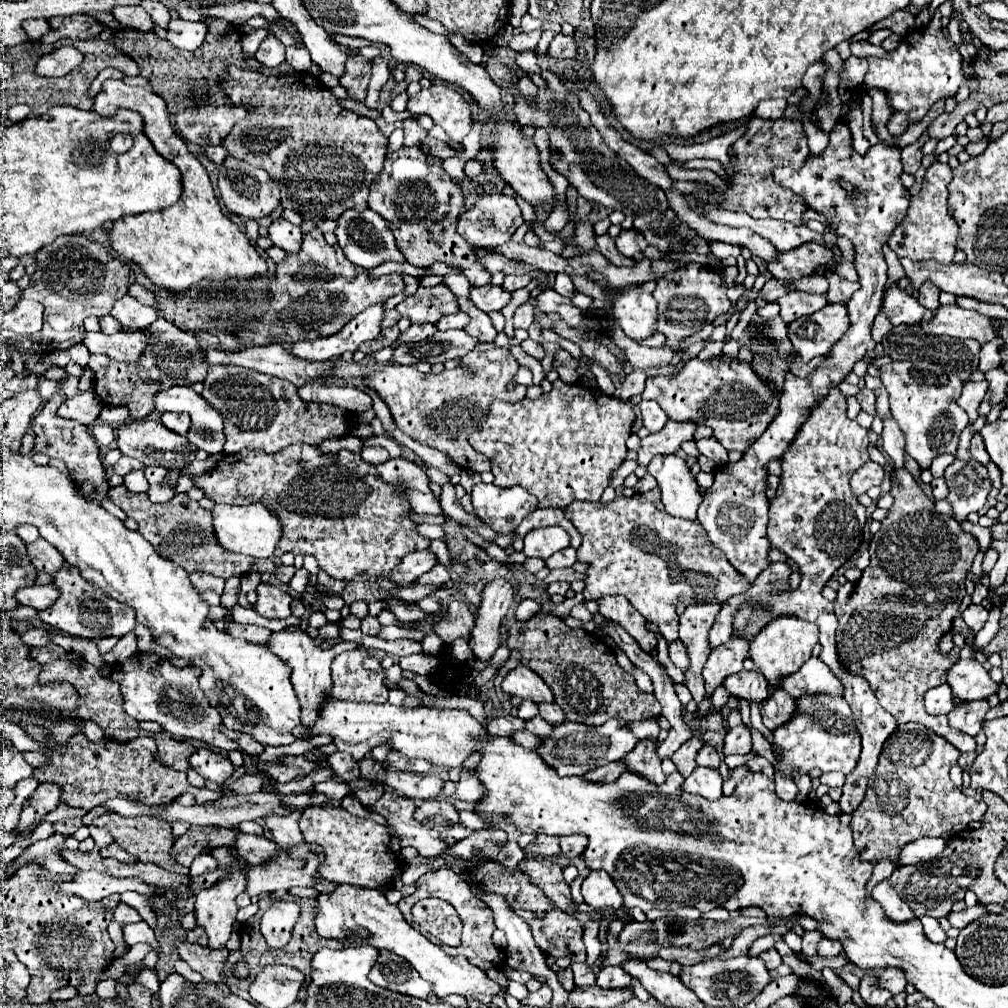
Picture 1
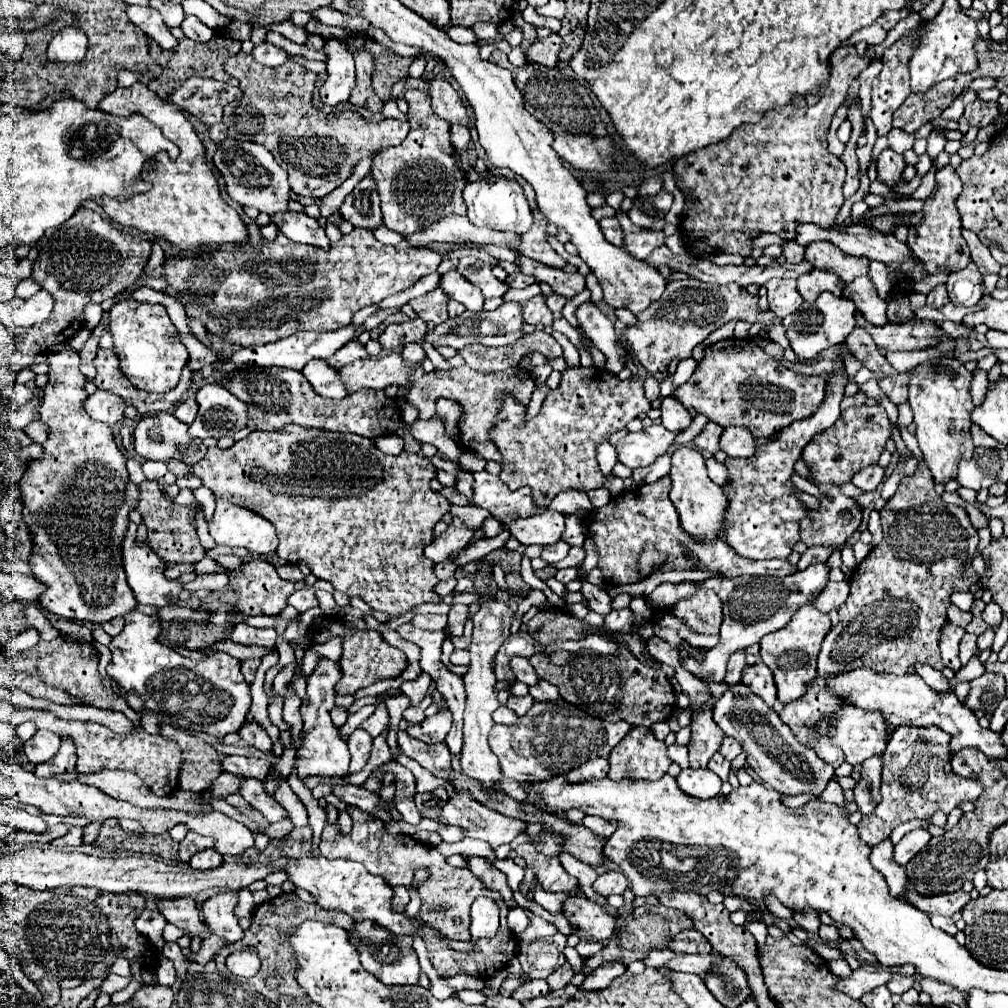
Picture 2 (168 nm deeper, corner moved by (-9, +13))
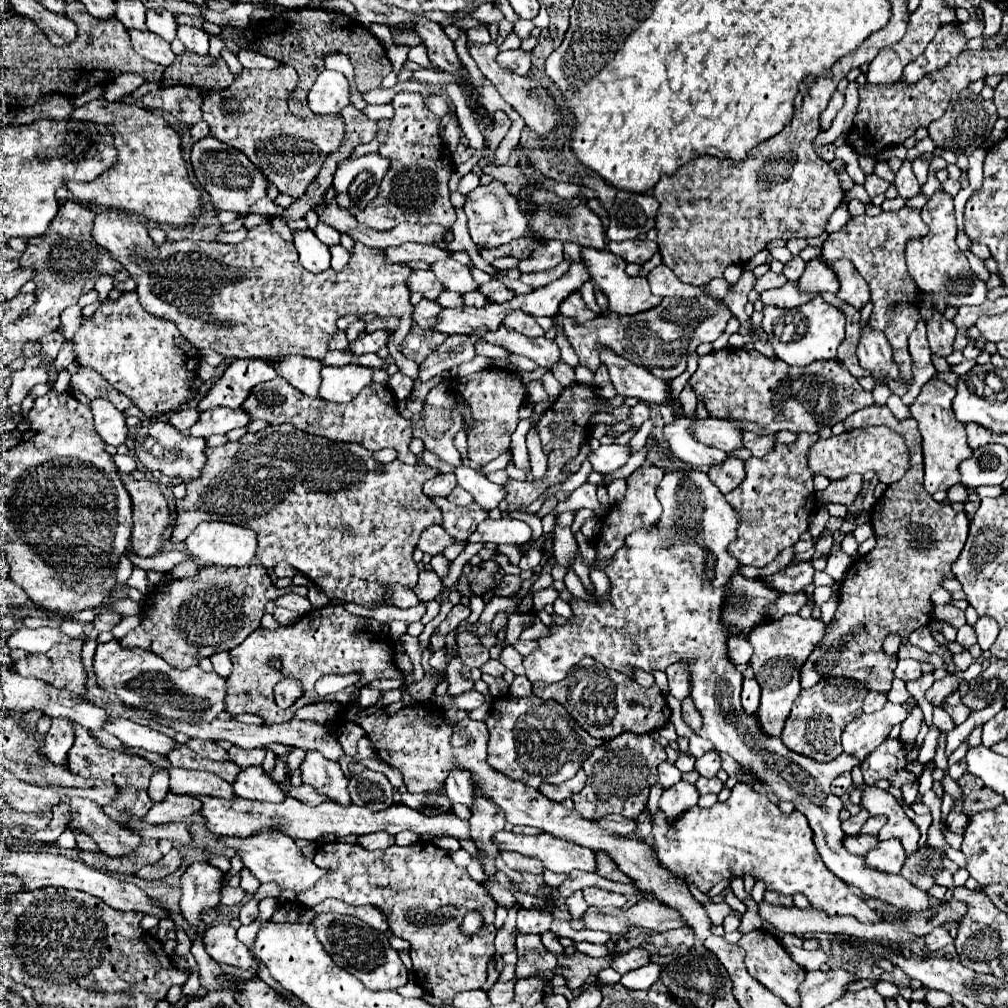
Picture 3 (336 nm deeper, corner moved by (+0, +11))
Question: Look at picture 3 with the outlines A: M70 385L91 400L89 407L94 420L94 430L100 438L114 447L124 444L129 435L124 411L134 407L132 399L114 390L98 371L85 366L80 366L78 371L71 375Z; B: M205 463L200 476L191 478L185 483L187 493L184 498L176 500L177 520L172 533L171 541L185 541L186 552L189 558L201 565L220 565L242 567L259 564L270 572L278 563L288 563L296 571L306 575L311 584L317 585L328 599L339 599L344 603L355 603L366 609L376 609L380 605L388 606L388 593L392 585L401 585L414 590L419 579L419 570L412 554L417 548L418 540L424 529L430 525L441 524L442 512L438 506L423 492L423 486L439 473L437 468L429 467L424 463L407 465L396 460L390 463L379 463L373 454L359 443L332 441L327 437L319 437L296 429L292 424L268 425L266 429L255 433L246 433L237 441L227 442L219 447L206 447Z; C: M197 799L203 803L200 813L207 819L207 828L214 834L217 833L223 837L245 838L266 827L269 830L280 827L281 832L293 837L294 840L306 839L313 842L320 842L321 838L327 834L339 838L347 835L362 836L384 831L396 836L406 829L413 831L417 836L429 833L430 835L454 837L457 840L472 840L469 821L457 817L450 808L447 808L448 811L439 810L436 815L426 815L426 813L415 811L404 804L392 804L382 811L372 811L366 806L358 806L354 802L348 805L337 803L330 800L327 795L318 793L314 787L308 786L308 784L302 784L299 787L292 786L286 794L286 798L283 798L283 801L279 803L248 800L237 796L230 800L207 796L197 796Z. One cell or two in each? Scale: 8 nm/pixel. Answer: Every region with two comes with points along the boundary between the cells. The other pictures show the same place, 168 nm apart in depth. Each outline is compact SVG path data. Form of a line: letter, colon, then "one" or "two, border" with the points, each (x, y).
A: two, border (90, 399), (100, 396), (107, 398), (123, 412)
B: two, border (185, 540), (203, 520), (222, 520), (241, 524), (251, 528), (257, 535), (255, 563)
C: two, border (287, 794), (312, 806), (331, 800)

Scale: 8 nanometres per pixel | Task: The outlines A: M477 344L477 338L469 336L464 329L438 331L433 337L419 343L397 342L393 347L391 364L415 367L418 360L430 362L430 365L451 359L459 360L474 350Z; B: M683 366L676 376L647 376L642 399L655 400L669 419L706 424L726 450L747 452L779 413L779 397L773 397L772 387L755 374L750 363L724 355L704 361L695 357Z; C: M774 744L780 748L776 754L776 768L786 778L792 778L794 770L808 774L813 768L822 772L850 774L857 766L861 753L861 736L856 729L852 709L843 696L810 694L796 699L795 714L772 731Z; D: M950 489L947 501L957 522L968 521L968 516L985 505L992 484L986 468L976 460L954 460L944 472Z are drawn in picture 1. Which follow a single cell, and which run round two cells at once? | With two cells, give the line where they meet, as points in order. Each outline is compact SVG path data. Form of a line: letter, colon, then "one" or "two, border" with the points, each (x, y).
A: one
B: one
C: one
D: one

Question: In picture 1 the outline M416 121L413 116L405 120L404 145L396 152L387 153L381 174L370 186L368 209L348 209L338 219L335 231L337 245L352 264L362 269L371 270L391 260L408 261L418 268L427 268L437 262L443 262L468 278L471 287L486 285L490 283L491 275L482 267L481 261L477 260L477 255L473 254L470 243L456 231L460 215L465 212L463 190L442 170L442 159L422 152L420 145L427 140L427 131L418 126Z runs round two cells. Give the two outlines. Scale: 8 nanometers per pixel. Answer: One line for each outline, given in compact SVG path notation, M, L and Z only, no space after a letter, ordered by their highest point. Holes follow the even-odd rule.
M413 116L405 120L403 125L404 145L396 152L387 153L381 174L370 186L368 206L387 220L391 233L394 233L399 251L403 252L403 257L406 257L406 261L410 264L418 268L427 268L437 262L443 262L456 268L468 278L471 287L486 285L490 283L491 275L485 270L485 267L482 267L481 261L477 260L477 255L473 254L473 247L470 246L470 243L466 242L456 231L460 215L465 212L463 190L459 185L454 184L452 178L442 170L442 159L422 152L420 145L427 140L427 131L418 126L416 121Z
M369 207L366 210L346 210L337 221L335 231L338 238L337 245L343 250L346 258L362 269L371 270L380 264L393 260L394 262L406 262L403 252L399 251L396 244L394 233L391 233L387 220L380 214L374 212Z

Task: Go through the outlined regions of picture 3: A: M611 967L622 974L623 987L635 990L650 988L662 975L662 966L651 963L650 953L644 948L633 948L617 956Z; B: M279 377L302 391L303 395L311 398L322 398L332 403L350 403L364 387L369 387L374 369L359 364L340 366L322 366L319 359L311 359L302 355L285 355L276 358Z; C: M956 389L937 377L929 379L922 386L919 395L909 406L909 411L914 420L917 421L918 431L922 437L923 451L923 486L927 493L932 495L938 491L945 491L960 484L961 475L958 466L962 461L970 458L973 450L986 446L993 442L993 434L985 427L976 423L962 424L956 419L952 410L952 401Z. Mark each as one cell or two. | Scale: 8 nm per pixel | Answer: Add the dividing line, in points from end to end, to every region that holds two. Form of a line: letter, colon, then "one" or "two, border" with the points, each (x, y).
A: two, border (650, 963), (648, 962), (622, 974)
B: two, border (323, 366), (319, 372), (319, 397)
C: two, border (965, 424), (964, 429), (967, 443), (973, 449)

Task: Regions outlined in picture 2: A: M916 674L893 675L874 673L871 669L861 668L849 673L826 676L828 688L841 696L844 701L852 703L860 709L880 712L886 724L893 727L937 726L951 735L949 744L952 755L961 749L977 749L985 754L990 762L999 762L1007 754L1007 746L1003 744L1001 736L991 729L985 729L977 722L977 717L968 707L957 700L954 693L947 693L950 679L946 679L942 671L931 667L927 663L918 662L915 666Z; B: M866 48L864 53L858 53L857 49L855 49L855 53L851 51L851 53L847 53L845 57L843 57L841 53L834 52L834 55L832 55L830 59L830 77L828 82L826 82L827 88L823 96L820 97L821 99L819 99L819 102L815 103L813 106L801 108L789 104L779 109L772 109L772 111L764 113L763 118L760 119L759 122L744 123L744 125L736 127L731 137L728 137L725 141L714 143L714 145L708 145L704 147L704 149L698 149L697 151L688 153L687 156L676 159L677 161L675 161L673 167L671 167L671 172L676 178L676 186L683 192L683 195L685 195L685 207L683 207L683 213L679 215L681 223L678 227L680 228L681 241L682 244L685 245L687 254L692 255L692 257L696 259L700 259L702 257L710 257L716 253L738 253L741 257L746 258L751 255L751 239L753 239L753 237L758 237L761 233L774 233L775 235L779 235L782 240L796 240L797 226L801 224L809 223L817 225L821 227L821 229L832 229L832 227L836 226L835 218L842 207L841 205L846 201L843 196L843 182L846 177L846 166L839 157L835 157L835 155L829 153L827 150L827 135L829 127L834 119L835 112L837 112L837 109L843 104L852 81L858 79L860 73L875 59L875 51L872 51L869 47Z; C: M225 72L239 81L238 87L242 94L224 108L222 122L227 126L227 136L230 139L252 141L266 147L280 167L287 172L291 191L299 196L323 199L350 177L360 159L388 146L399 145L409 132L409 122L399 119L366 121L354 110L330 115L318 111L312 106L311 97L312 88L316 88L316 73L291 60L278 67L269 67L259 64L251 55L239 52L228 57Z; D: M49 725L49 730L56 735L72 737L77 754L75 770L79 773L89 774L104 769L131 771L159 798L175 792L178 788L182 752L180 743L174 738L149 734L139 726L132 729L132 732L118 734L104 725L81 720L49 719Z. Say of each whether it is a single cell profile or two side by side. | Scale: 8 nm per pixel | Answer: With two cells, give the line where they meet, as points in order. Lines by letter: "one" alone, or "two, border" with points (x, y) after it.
A: two, border (916, 673), (930, 688), (946, 693)
B: one
C: one
D: one

